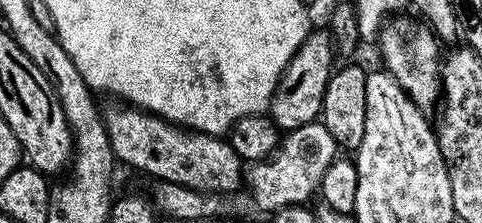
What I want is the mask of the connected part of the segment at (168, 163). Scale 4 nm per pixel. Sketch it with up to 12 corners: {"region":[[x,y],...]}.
{"region":[[114,102],[115,161],[158,182],[234,194],[244,161],[209,136]]}

